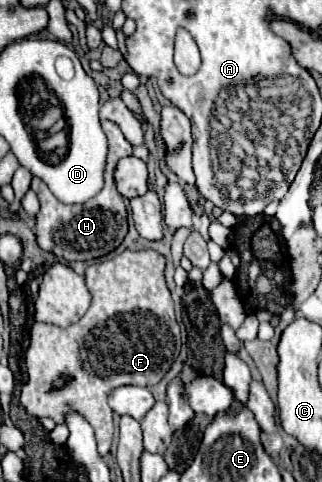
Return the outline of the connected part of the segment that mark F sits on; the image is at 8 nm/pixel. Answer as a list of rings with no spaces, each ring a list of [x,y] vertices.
[[[127,249],[113,259],[93,263],[85,271],[87,289],[93,295],[93,301],[87,313],[77,323],[69,325],[63,331],[57,331],[55,325],[33,323],[31,343],[25,353],[29,381],[21,387],[21,405],[29,415],[35,415],[35,417],[47,415],[55,423],[63,423],[61,419],[63,411],[67,409],[67,405],[71,405],[93,425],[99,453],[101,455],[109,453],[111,441],[113,441],[113,411],[107,405],[109,393],[119,385],[141,385],[141,387],[157,385],[163,379],[163,375],[169,371],[169,367],[173,365],[181,349],[179,325],[175,323],[173,301],[165,285],[163,267],[165,267],[165,259],[151,249],[147,251]]]

